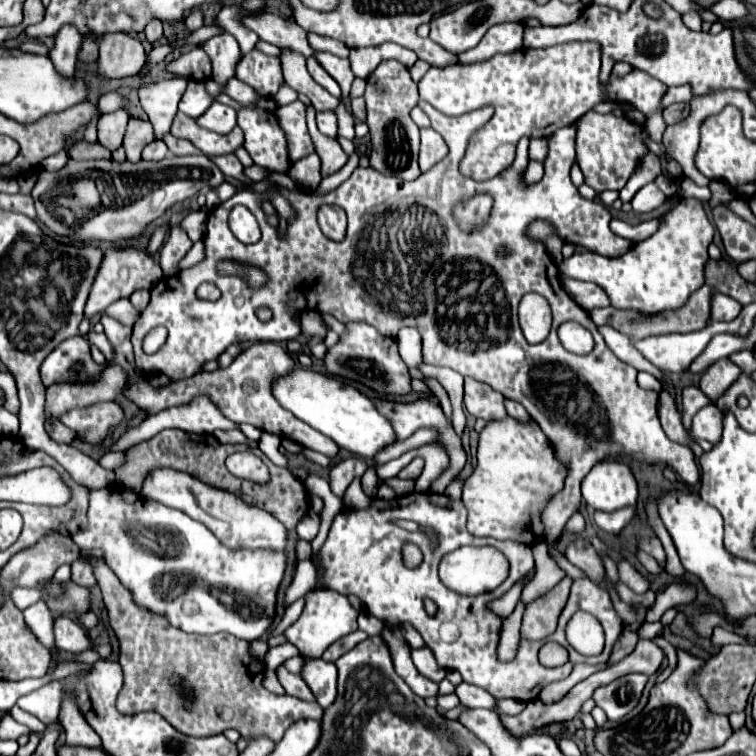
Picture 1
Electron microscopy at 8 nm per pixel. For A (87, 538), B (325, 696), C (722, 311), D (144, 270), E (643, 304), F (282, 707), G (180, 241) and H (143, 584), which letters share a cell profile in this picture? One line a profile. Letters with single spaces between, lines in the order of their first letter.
A H
B
C
D
E
F
G

